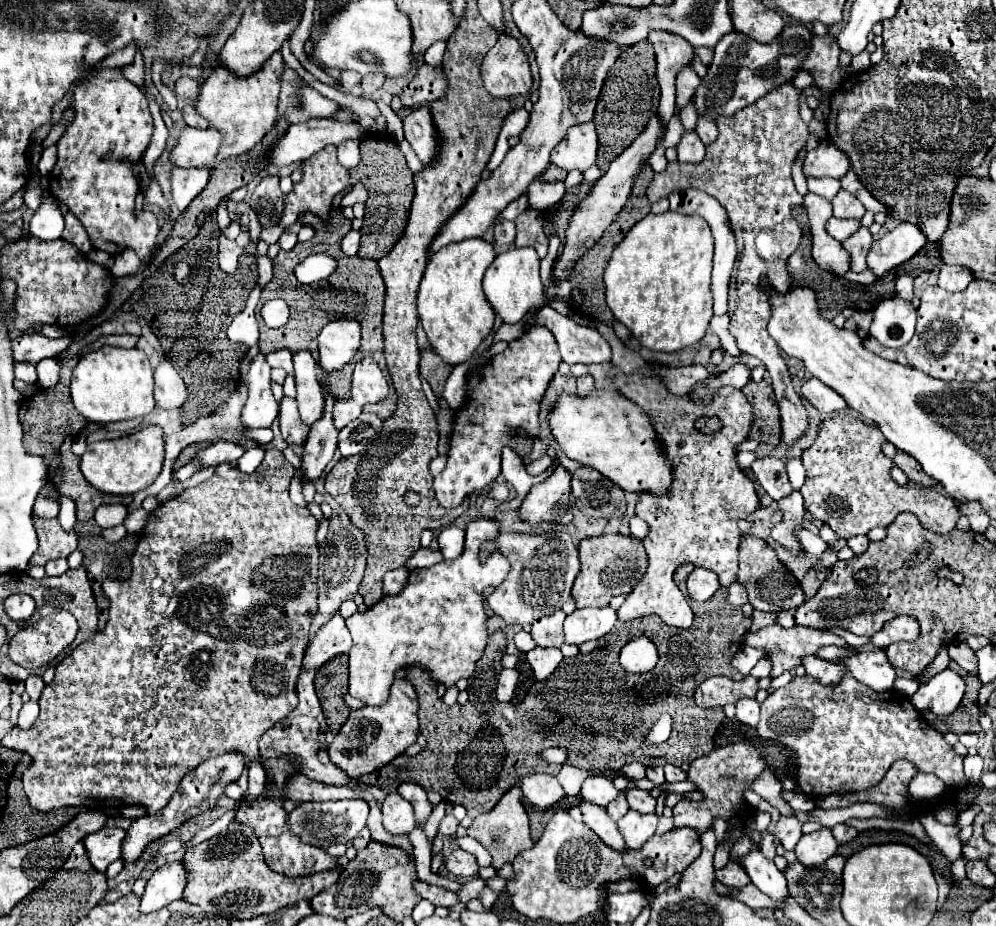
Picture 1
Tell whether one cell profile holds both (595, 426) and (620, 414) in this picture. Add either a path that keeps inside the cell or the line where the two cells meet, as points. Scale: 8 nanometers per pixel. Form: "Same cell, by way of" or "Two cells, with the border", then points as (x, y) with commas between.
Same cell, by way of (612, 432)

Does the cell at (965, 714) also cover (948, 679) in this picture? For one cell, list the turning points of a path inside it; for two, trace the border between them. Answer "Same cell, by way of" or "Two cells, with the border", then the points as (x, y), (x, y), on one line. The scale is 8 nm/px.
Two cells, with the border (921, 712), (931, 711), (936, 714), (936, 717), (947, 717), (959, 707), (966, 691)

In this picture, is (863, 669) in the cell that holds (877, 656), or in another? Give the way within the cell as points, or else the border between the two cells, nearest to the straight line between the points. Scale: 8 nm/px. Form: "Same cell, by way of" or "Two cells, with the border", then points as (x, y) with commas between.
Same cell, by way of (867, 664)

